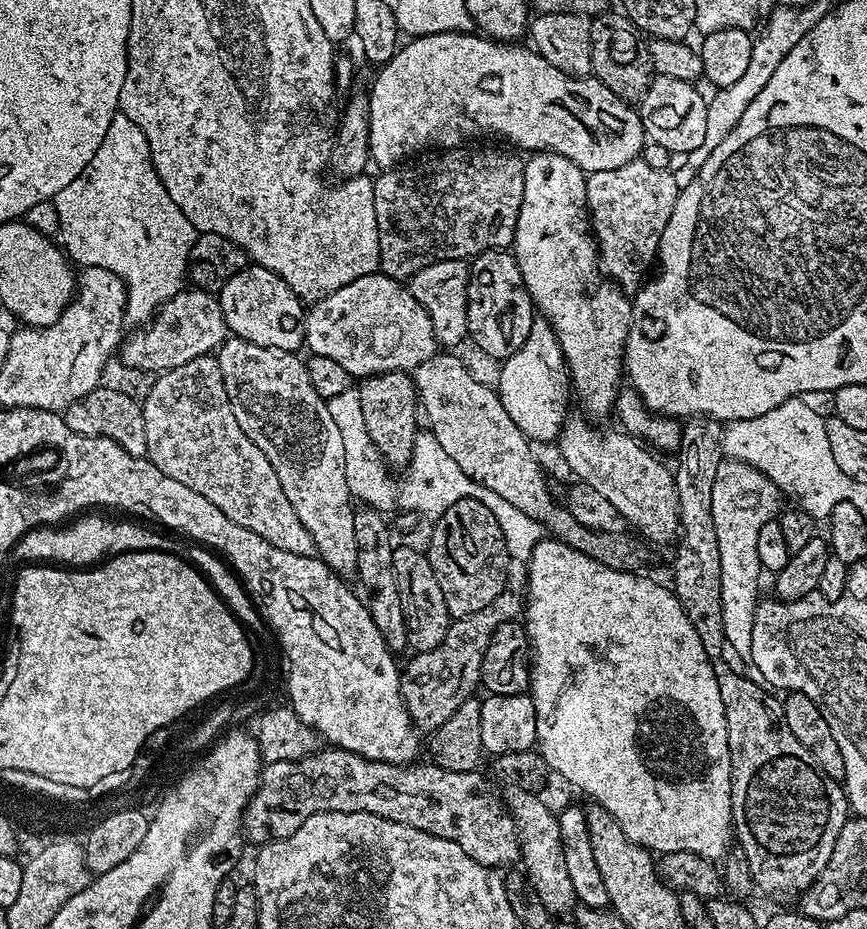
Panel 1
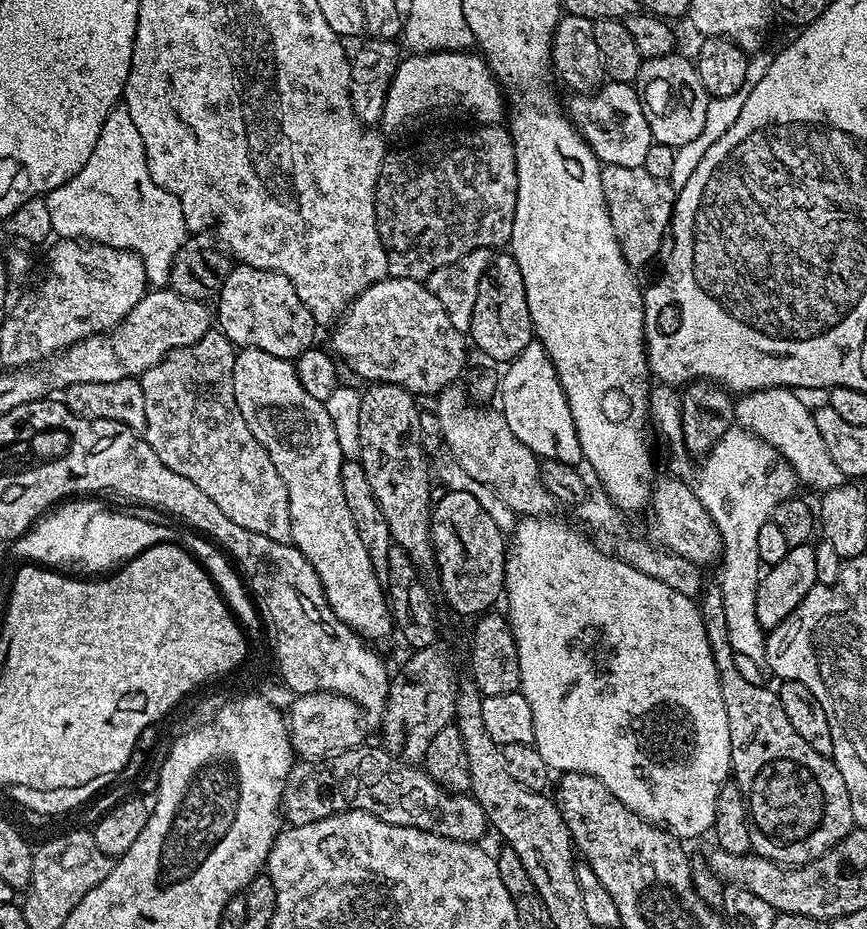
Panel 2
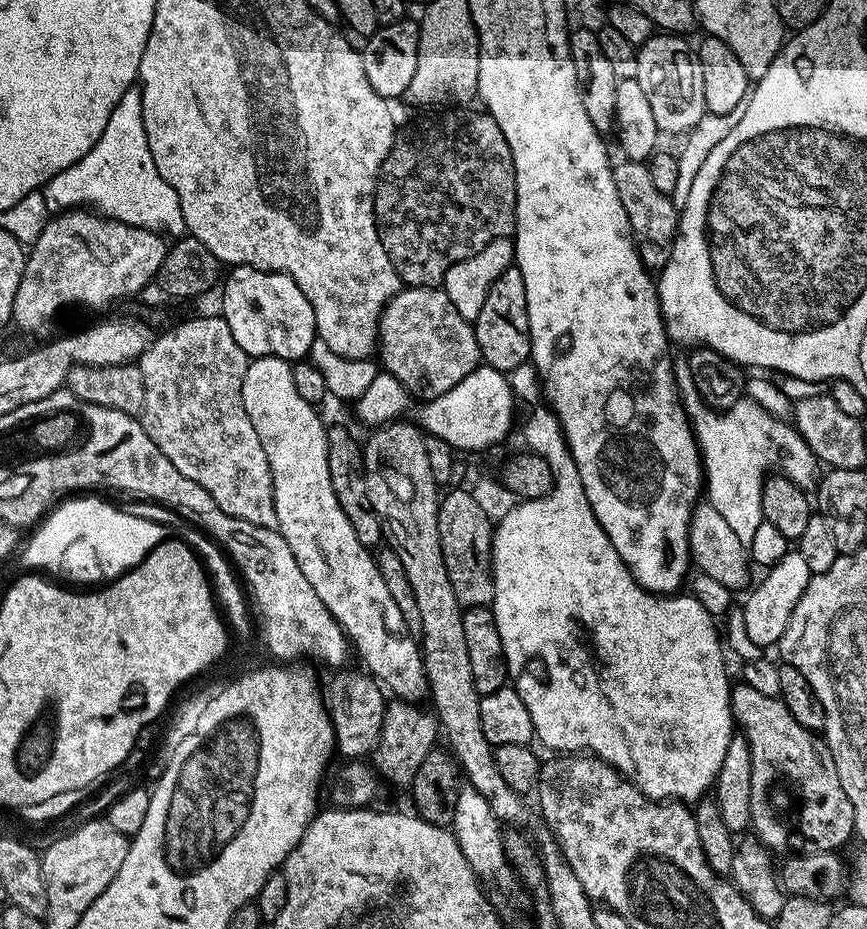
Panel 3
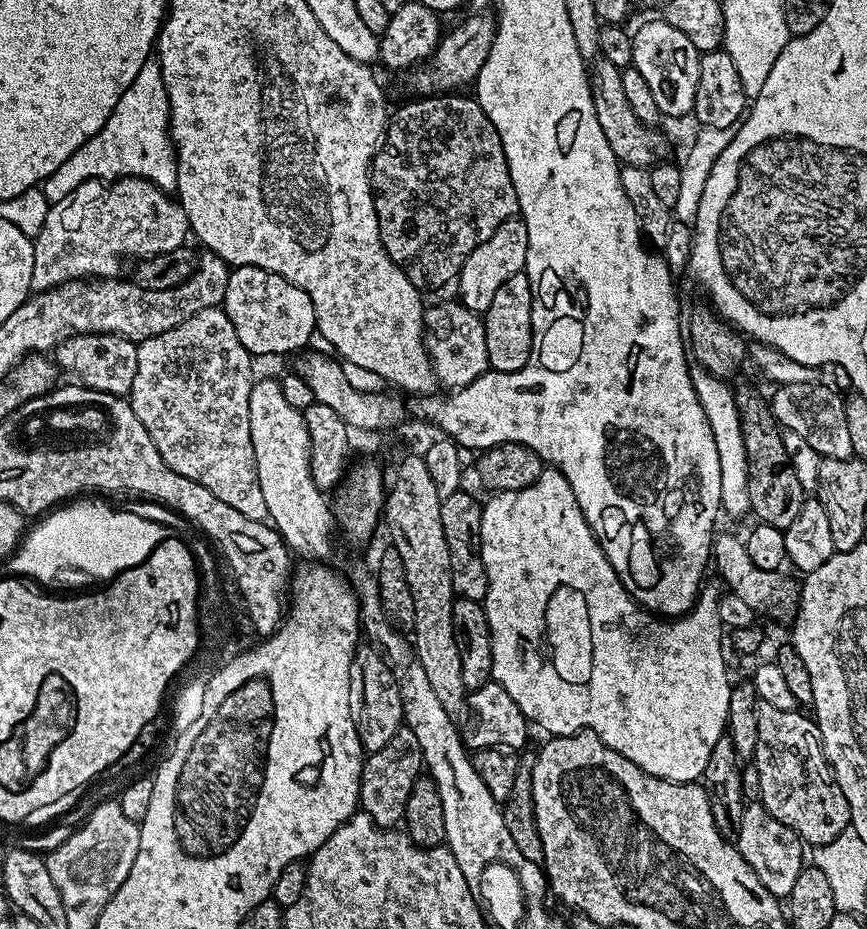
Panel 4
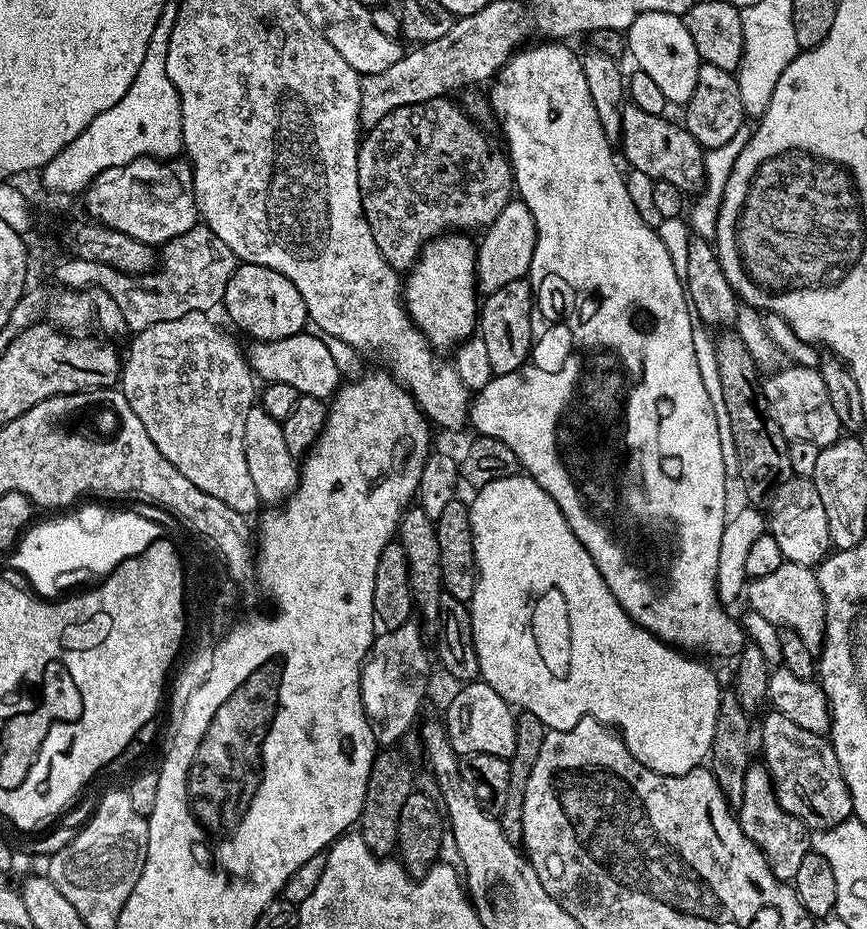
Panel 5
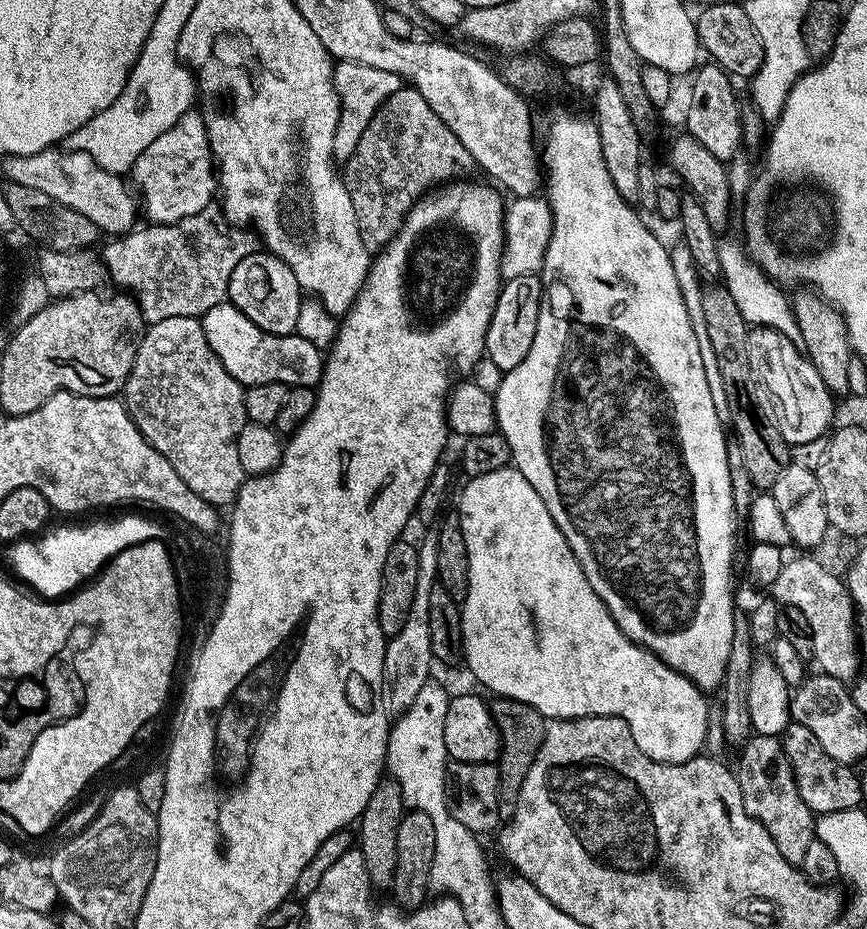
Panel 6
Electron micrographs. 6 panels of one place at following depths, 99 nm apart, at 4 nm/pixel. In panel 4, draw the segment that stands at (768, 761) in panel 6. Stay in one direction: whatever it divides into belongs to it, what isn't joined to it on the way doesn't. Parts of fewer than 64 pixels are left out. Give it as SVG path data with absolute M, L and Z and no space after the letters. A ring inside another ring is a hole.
M748 802L742 814L742 830L738 830L734 841L736 849L746 858L750 870L758 874L758 882L777 898L786 898L794 890L798 874L806 867L806 845L800 835L790 826L782 826L774 814L770 814L759 802Z

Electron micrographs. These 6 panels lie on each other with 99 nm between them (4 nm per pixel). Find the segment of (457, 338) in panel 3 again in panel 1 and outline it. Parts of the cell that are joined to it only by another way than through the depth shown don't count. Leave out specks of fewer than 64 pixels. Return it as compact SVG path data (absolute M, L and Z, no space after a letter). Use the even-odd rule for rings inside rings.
M381 272L363 275L341 290L313 301L305 311L304 341L311 355L331 358L341 363L346 372L358 380L382 372L414 372L422 362L437 355L440 348L433 334L430 316L414 298L411 289Z

